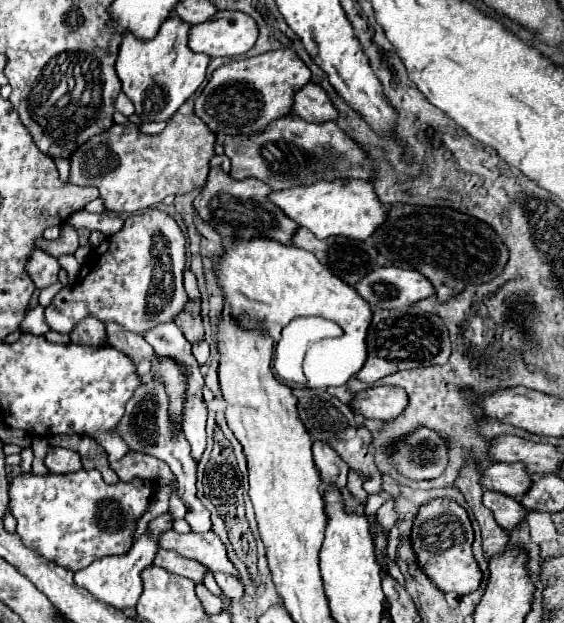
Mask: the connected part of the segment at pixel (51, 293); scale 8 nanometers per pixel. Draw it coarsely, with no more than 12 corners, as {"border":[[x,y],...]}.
{"border":[[58,282],[41,290],[39,304],[44,308],[51,303],[63,285]]}

